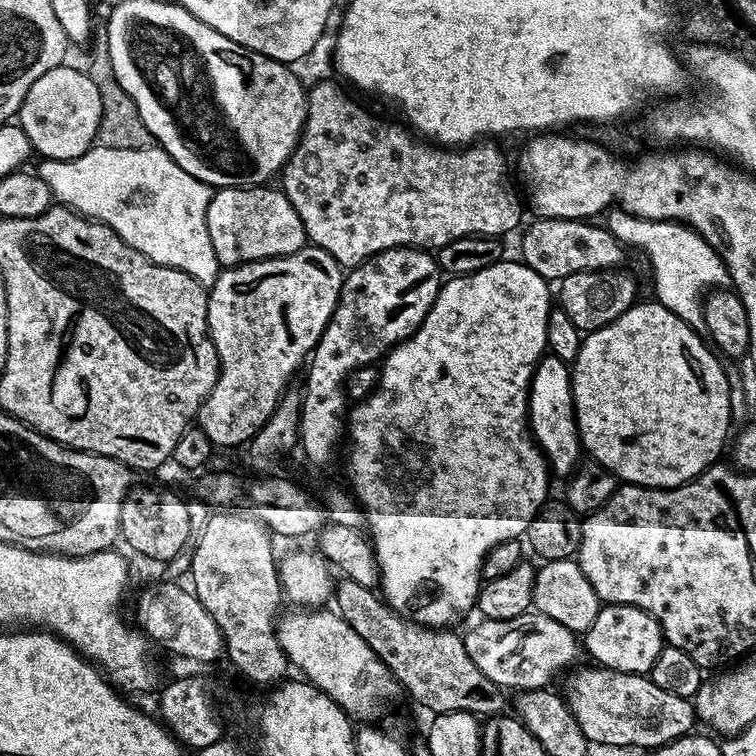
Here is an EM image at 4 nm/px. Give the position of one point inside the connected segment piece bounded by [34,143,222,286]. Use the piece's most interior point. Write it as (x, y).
(142, 194)

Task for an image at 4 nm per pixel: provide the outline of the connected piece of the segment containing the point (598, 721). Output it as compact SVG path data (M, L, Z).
M591 667L569 671L562 687L568 709L574 714L578 726L582 726L582 734L589 745L655 750L689 735L695 729L692 727L697 727L696 705L692 700L678 698L678 694L654 686L651 678L638 672Z

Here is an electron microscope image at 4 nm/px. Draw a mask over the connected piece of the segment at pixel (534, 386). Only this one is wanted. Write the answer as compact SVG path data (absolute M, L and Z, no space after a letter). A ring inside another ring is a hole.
M545 354L536 363L532 381L528 387L528 426L533 440L544 453L549 469L561 478L567 478L576 471L582 460L580 431L576 425L576 407L572 397L572 373L567 360Z

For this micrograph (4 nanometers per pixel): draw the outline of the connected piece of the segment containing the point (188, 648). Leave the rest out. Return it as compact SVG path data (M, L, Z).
M164 582L146 589L136 602L136 622L155 645L160 644L178 656L206 664L223 653L225 645L221 630L195 593L184 588Z

